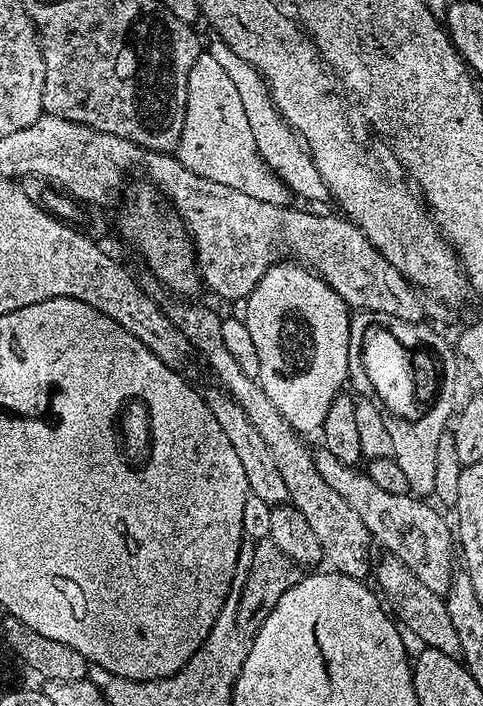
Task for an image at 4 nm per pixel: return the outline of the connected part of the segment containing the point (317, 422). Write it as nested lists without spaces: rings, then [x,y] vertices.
[[[303,266],[296,268],[269,268],[268,274],[260,280],[259,286],[248,295],[243,305],[242,319],[254,338],[258,350],[258,377],[262,390],[274,404],[278,414],[290,422],[290,426],[307,434],[323,429],[324,412],[330,410],[332,397],[341,395],[340,380],[350,376],[350,323],[349,309],[342,306],[337,292],[332,291],[320,276],[310,274]]]

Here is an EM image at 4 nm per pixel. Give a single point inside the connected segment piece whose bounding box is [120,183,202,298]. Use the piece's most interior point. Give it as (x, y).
(148, 221)

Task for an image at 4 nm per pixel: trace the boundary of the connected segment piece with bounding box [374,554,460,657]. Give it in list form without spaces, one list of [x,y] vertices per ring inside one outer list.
[[[387,554],[381,555],[381,560],[374,564],[374,576],[376,572],[375,587],[382,593],[383,599],[388,599],[387,607],[390,609],[391,615],[395,617],[399,623],[405,624],[411,629],[411,632],[418,634],[425,643],[426,648],[433,648],[447,656],[459,657],[460,643],[458,642],[458,630],[454,630],[454,622],[450,622],[450,610],[448,609],[445,597],[441,593],[429,590],[422,582],[418,582],[418,578],[403,562],[396,556]]]

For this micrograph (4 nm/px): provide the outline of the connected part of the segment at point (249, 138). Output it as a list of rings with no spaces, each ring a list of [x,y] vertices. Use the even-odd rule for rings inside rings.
[[[201,51],[190,70],[186,90],[186,122],[182,126],[182,138],[174,155],[182,162],[182,166],[186,166],[186,170],[210,182],[220,182],[222,186],[230,186],[230,190],[240,190],[250,198],[258,198],[258,202],[282,205],[289,203],[288,187],[268,169],[266,162],[258,154],[258,146],[254,146],[254,133],[250,130],[250,121],[246,119],[242,98],[238,98],[234,82],[230,82],[226,70],[222,70],[222,66],[212,57],[211,51]]]

